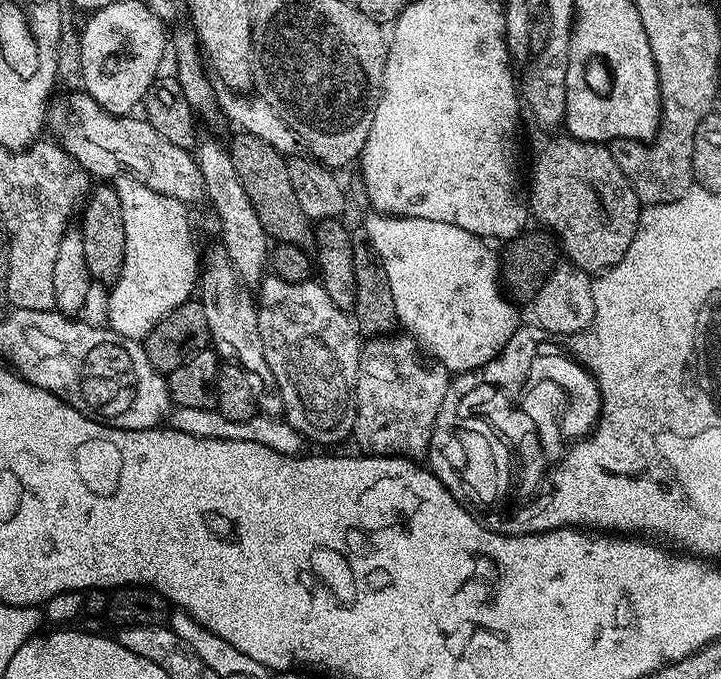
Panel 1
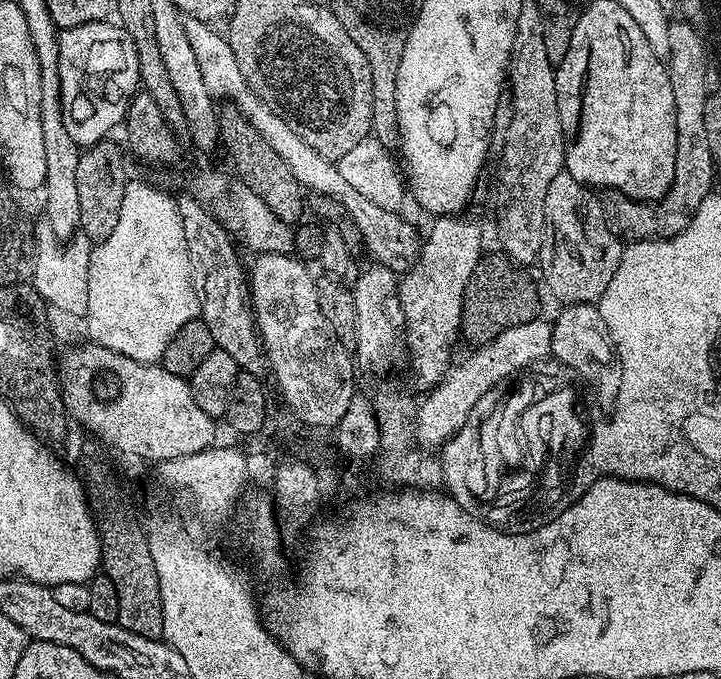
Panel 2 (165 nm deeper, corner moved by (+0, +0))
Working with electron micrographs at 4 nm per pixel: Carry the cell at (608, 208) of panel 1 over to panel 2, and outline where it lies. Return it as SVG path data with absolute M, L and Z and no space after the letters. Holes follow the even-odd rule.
M567 170L558 174L546 190L544 237L538 269L544 275L548 292L561 305L596 304L602 298L614 270L618 270L625 245L606 222L605 205L596 201L597 193L578 182Z

